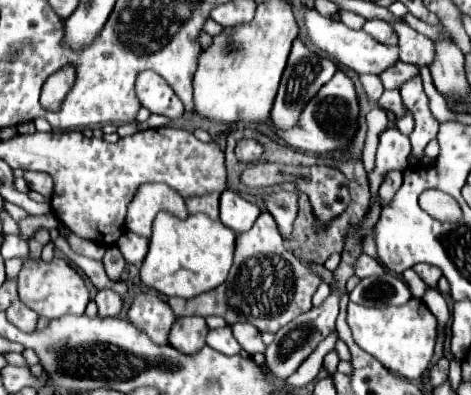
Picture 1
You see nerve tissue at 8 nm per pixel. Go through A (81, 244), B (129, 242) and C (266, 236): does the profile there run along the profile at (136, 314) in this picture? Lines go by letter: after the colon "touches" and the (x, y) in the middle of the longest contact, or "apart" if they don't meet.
A: apart
B: apart
C: touches (171, 308)

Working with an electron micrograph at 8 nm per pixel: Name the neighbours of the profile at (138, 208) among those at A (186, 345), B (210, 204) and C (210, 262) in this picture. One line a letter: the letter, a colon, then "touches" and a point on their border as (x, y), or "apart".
A: apart
B: touches (186, 206)
C: touches (167, 212)

